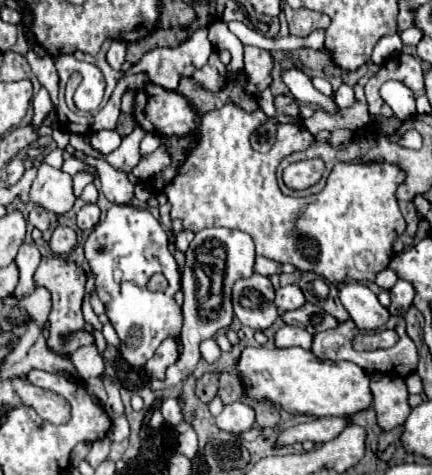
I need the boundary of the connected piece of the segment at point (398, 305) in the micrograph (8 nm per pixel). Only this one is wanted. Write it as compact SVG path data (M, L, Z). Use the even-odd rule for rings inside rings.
M397 280L397 284L389 290L389 294L391 294L391 308L389 308L389 312L395 314L395 316L403 316L409 310L409 306L413 304L415 290L413 290L411 282Z

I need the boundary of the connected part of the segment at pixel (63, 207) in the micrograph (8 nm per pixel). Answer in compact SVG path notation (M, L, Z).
M41 164L37 178L31 184L29 192L31 202L43 206L45 210L61 216L73 208L75 194L73 194L73 180L69 174L51 168L49 164Z

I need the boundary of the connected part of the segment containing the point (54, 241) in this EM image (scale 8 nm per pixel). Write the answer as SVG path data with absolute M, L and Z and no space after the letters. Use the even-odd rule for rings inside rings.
M61 224L53 230L53 236L49 240L51 250L60 256L69 253L75 246L75 242L77 242L75 232L71 228L67 228L67 226L61 226Z

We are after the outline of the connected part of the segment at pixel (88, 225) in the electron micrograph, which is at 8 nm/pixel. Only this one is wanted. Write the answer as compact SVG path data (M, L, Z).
M85 204L79 212L77 212L77 226L81 230L91 230L97 222L99 222L99 206L97 204Z

